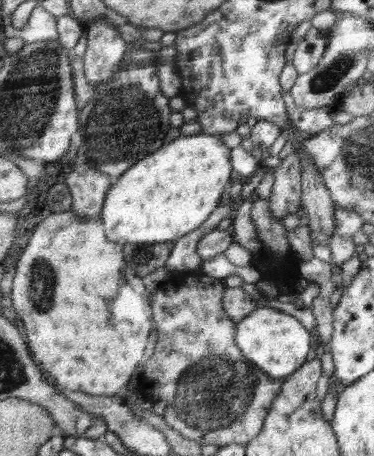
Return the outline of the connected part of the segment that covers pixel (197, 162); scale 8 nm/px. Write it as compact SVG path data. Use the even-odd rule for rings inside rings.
M204 132L181 135L114 180L100 215L106 231L110 231L110 241L114 244L175 242L200 227L218 207L230 173L230 147L222 143L220 136Z

